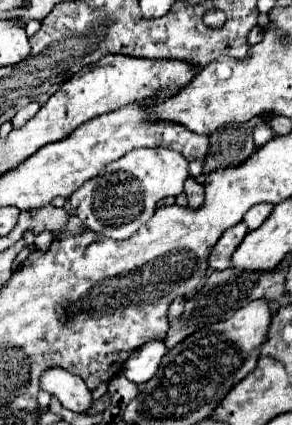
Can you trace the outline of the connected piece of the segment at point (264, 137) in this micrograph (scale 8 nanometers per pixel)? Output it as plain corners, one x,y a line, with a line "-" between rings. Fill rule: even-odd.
268,123
258,125
258,127
254,129
254,145
256,145
256,149
260,149
260,147
262,147
264,143
268,143
272,137
274,137
274,133
272,133
272,129
270,129

